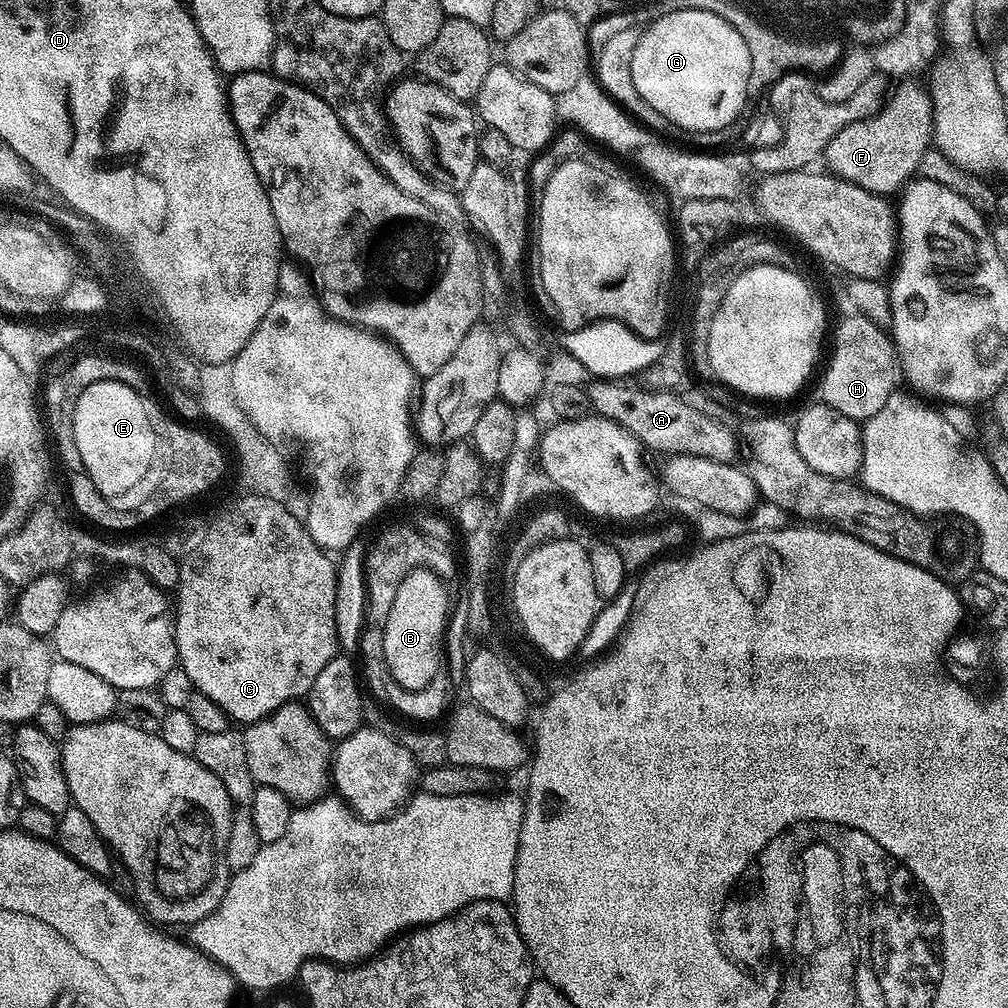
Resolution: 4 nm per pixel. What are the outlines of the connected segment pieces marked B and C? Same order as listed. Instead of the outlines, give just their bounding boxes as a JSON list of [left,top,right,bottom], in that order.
[[384,570,449,692],[174,500,338,726]]

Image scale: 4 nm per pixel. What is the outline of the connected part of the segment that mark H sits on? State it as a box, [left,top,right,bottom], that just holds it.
[819,315,902,422]

